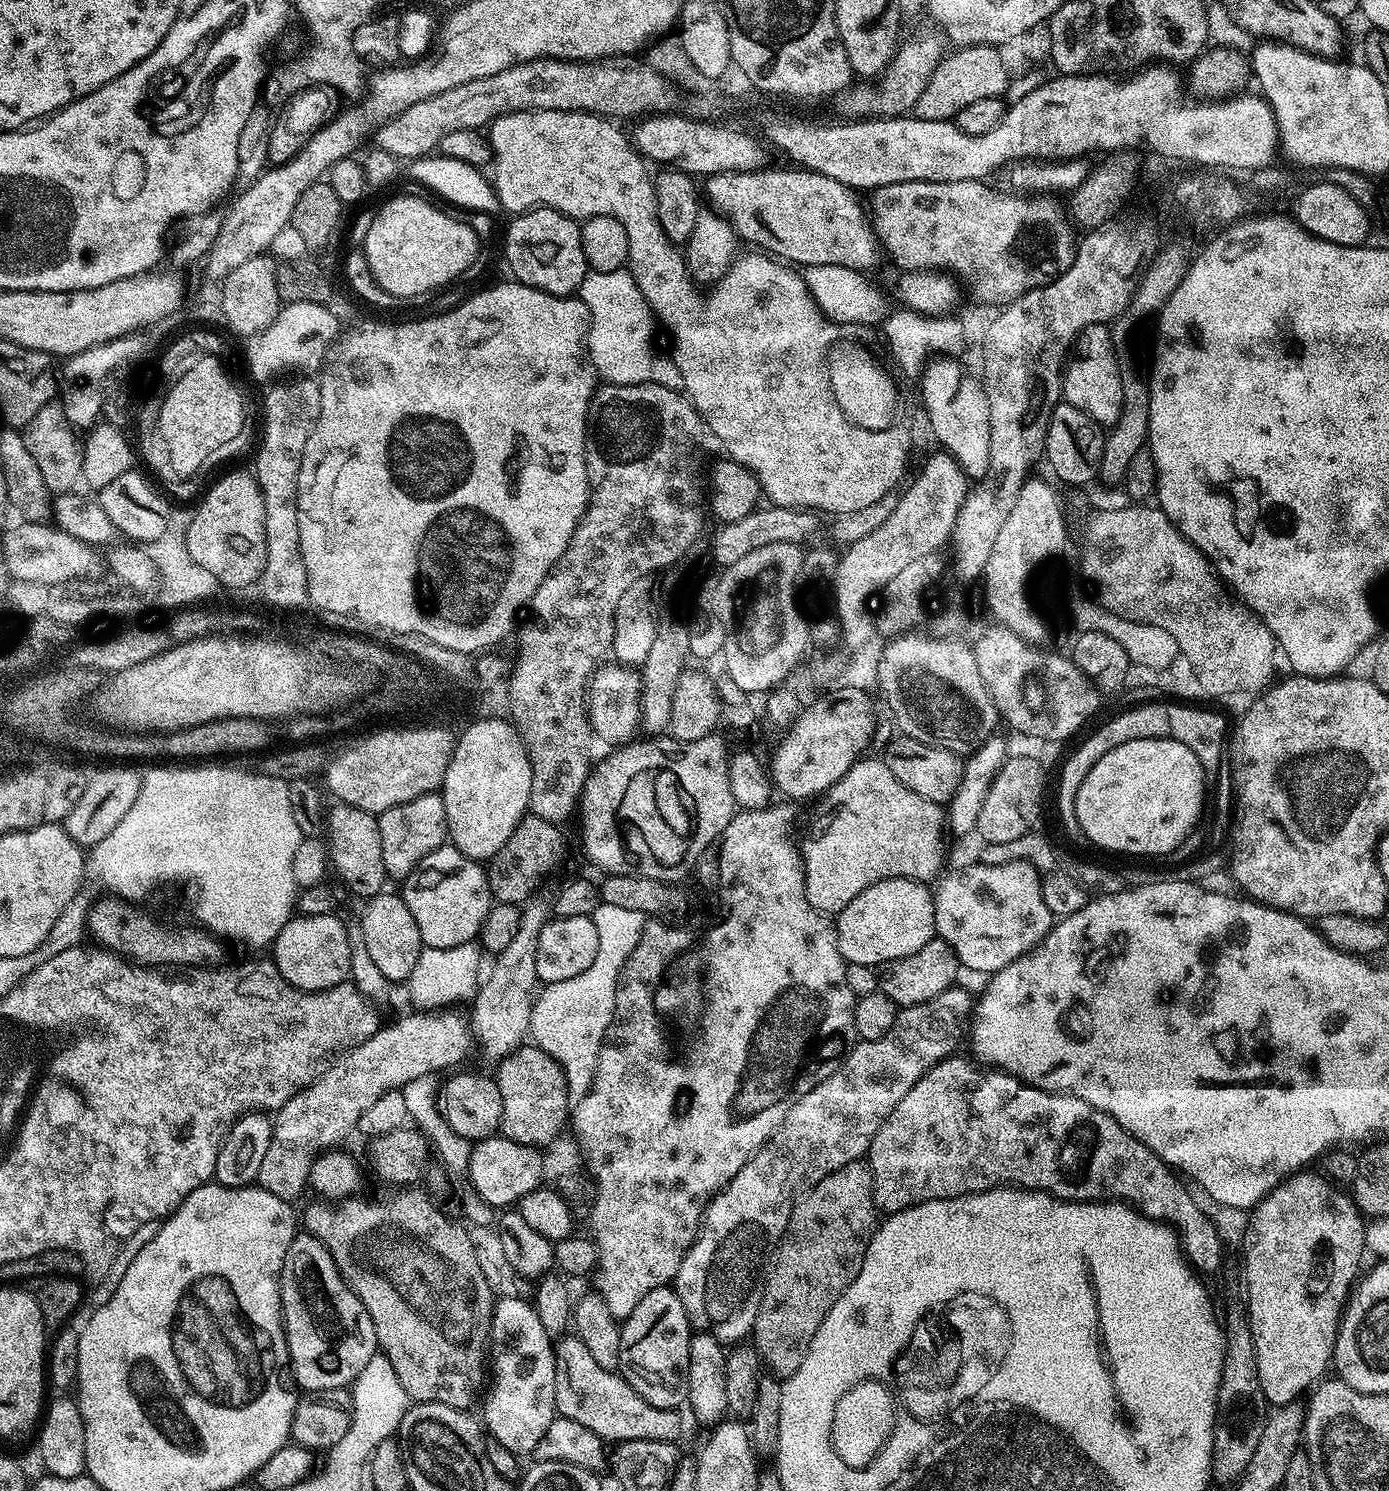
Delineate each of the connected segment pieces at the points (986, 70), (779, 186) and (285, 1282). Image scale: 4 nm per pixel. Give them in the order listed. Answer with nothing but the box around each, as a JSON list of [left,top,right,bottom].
[[914,44,1004,120],[707,167,878,270],[280,1234,377,1394]]

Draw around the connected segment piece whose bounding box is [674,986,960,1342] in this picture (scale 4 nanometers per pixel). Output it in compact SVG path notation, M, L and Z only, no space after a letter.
M953 986L936 998L909 1008L900 1008L894 1018L894 1026L890 1026L882 1038L860 1040L853 1044L851 1050L844 1053L839 1063L827 1073L829 1076L825 1080L817 1079L803 1093L804 1097L801 1095L795 1101L797 1104L784 1112L784 1121L780 1123L777 1132L750 1157L746 1166L738 1170L738 1174L734 1174L734 1178L730 1178L728 1185L712 1197L704 1213L702 1227L686 1258L682 1258L682 1266L674 1281L676 1293L693 1329L708 1331L721 1342L740 1342L751 1333L768 1273L790 1222L792 1206L798 1199L798 1193L801 1189L812 1188L822 1182L822 1178L850 1162L863 1161L874 1134L878 1134L878 1126L890 1118L894 1106L898 1106L898 1102L910 1094L913 1086L934 1065L948 1059L959 1049L956 1048L960 1044L958 989L959 987Z

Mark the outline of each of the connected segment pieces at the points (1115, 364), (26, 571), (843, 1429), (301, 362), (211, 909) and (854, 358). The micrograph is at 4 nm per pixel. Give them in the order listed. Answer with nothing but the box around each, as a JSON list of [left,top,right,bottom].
[[1062,324,1124,426],[6,522,102,582],[832,1380,897,1468],[248,302,342,381],[86,762,301,949],[827,342,898,431]]

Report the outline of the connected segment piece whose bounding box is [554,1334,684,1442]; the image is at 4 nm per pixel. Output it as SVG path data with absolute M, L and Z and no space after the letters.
M565 1334L555 1341L556 1373L554 1394L556 1411L574 1422L582 1422L586 1430L594 1430L605 1442L622 1440L670 1440L679 1441L684 1428L681 1414L674 1408L650 1406L624 1381L619 1371L594 1362L594 1357L575 1334Z

